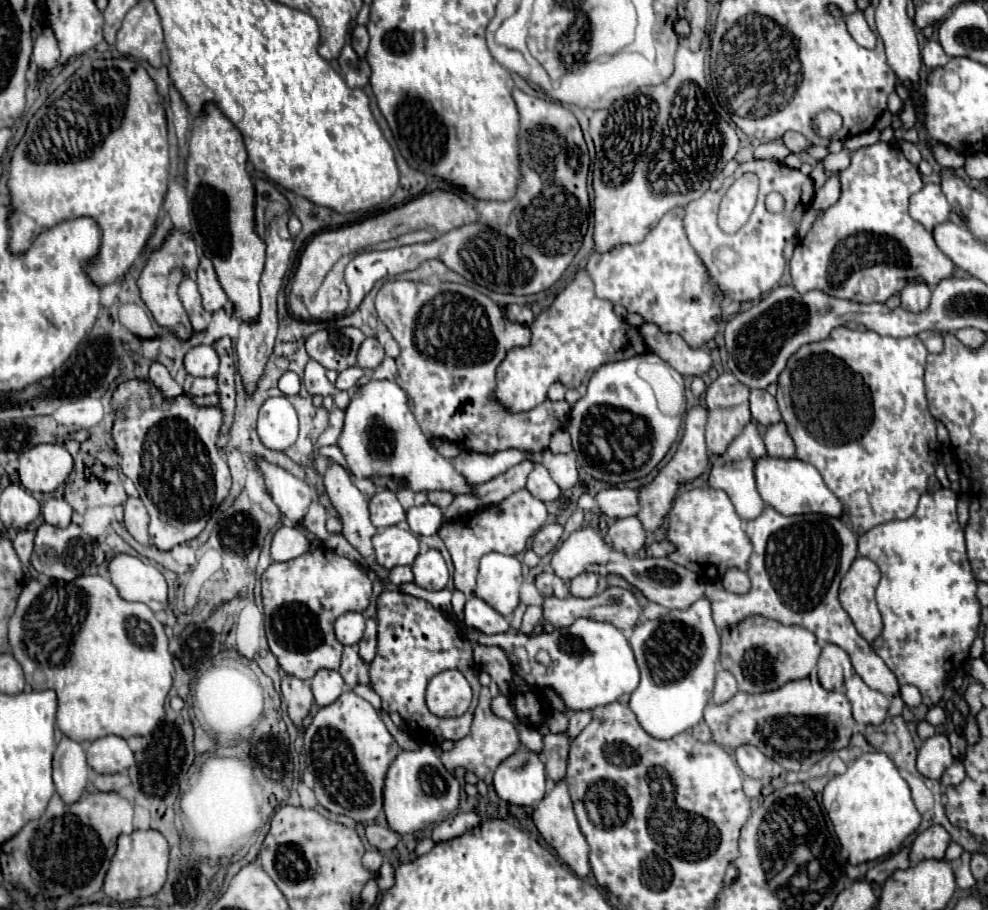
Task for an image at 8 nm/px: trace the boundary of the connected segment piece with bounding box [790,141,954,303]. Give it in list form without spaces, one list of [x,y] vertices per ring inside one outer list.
[[[878,141],[870,147],[854,151],[850,167],[840,171],[840,181],[842,195],[838,203],[822,211],[820,219],[816,219],[790,259],[792,285],[798,291],[820,289],[840,299],[856,299],[858,303],[884,303],[892,295],[898,295],[900,287],[904,287],[908,279],[924,279],[924,283],[936,285],[940,279],[952,275],[954,263],[936,247],[932,233],[908,215],[908,199],[912,193],[920,191],[924,183],[918,169],[896,145]]]

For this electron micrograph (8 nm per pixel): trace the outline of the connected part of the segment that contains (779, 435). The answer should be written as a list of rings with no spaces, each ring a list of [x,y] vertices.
[[[780,421],[780,423],[774,423],[768,427],[766,435],[764,435],[764,443],[766,443],[766,451],[770,457],[794,457],[796,453],[796,447],[794,447],[794,441],[786,429],[786,423]]]

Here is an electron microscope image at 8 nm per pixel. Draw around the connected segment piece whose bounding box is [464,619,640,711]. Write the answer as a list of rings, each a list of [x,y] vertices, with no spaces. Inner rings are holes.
[[[578,619],[570,627],[564,627],[560,631],[554,629],[552,633],[542,633],[538,637],[520,635],[514,631],[502,635],[486,635],[472,627],[466,627],[464,633],[470,643],[478,645],[498,645],[502,649],[524,647],[532,667],[530,675],[526,677],[528,683],[534,687],[552,687],[572,711],[588,711],[600,705],[614,703],[620,699],[620,695],[632,693],[640,683],[640,671],[634,659],[634,651],[624,633],[618,627],[612,627],[612,623]],[[538,651],[548,653],[546,663],[536,661]]]

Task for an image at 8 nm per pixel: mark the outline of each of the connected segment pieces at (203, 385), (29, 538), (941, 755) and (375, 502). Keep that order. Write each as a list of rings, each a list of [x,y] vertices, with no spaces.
[[[188,375],[186,381],[184,381],[184,393],[194,397],[202,397],[202,395],[210,395],[210,393],[216,393],[216,379],[204,379],[204,377],[192,377]]]
[[[18,531],[16,537],[14,537],[14,547],[16,547],[16,553],[20,557],[20,561],[24,565],[30,563],[30,555],[32,555],[32,547],[34,547],[34,533],[32,531]]]
[[[944,733],[926,739],[918,751],[918,771],[928,779],[940,779],[952,763],[954,757],[950,753],[950,741]]]
[[[382,489],[376,495],[372,495],[372,499],[368,501],[368,509],[370,509],[370,519],[378,529],[398,525],[406,519],[406,511],[398,503],[396,493],[390,489]]]

